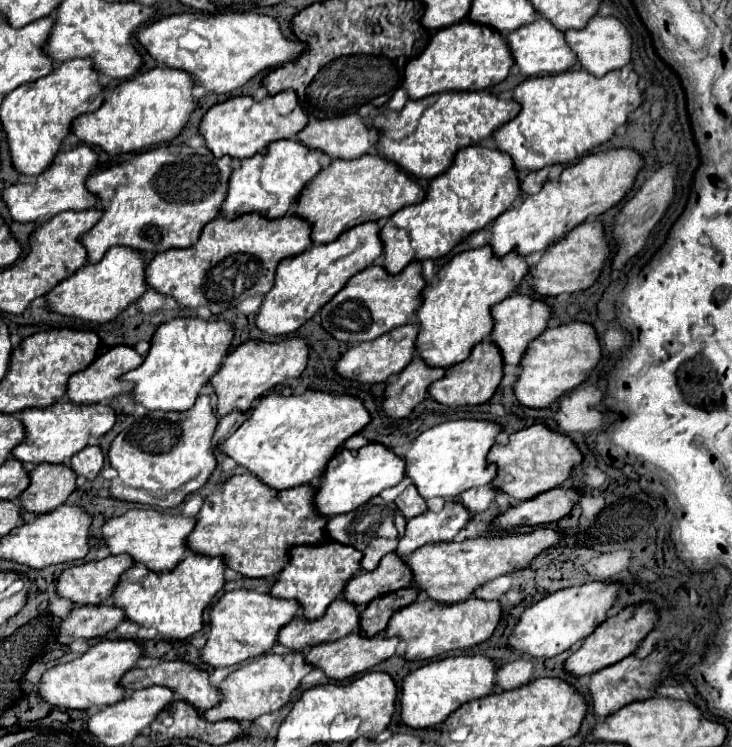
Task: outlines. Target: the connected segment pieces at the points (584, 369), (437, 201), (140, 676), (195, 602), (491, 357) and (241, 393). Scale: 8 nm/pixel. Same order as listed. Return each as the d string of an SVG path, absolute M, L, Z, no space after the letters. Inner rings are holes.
M568 322L556 328L548 328L538 336L522 358L522 372L514 386L520 404L530 408L546 408L566 392L574 390L588 380L592 370L600 362L600 342L596 330L588 322Z
M468 146L454 156L454 164L436 176L420 204L398 210L382 226L380 238L384 242L384 268L390 274L400 274L414 260L442 258L468 234L486 228L520 198L520 180L512 158L498 148Z
M184 660L162 662L156 668L134 668L124 674L120 684L126 688L148 688L154 684L168 686L200 712L206 712L220 702L220 692L210 684L208 672Z
M188 552L188 556L168 572L148 572L148 568L136 564L122 574L112 594L112 604L122 608L128 620L134 620L144 628L156 628L158 638L184 640L204 628L204 610L226 584L226 568L224 558L208 558L198 552Z
M480 342L472 348L470 356L460 362L460 364L454 364L452 368L446 370L444 378L436 380L428 392L434 400L438 400L440 404L446 404L446 406L466 406L466 404L482 404L486 400L492 398L492 394L496 392L500 380L502 380L502 354L500 354L500 348L494 344L494 342Z
M300 336L294 338L284 338L282 342L260 342L260 340L248 340L240 344L234 352L228 352L228 356L222 362L222 368L218 374L210 380L210 384L216 390L218 402L216 402L216 412L218 416L224 416L232 412L232 408L248 410L262 394L270 392L286 376L298 378L302 370L306 368L308 362L308 342Z

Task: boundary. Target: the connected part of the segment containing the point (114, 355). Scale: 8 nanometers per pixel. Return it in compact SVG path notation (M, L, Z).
M114 346L114 348L110 348L108 352L100 354L86 370L82 370L80 374L74 374L68 380L68 390L66 390L68 400L72 400L76 404L94 404L94 402L108 402L114 396L132 392L132 384L128 384L126 380L120 380L120 376L124 376L126 372L140 366L142 360L144 358L132 346Z

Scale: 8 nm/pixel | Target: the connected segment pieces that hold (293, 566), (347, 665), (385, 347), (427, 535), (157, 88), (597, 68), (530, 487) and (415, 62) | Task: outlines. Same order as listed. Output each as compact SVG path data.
M322 542L318 546L292 548L290 562L280 574L278 582L274 584L272 596L294 598L302 604L306 618L310 620L320 618L328 610L328 604L332 604L332 600L336 600L344 592L352 576L356 576L362 570L360 560L362 560L362 554L356 548L344 546L338 542Z
M354 632L354 634L348 634L340 640L334 640L334 642L324 642L324 644L318 644L310 650L310 654L306 656L306 660L316 666L316 668L322 668L326 672L326 676L334 678L334 680L344 680L344 678L350 678L354 674L360 674L360 672L366 672L370 670L372 666L384 662L386 658L394 656L396 654L396 648L398 648L398 642L400 638L386 638L386 636L374 636L374 638L366 638L362 636L360 632Z
M410 322L410 324L394 328L392 332L382 334L376 340L360 342L348 348L348 352L338 360L336 370L340 376L358 380L358 382L386 382L388 376L402 372L404 366L410 364L414 354L416 354L416 322Z
M446 502L440 512L426 510L420 516L408 520L406 534L400 540L396 552L398 556L410 556L414 550L428 542L452 540L460 528L470 520L470 512L460 502Z
M158 66L148 72L140 72L118 84L96 112L78 116L72 122L72 132L84 144L106 150L112 156L170 142L184 130L196 110L196 98L192 94L194 88L196 84L192 84L192 78L186 72L176 72L176 68Z
M594 16L582 30L566 30L566 42L576 52L582 68L594 76L624 68L632 62L632 36L628 28L614 16Z
M534 424L530 428L510 434L506 446L494 446L488 454L488 460L498 464L498 476L494 478L494 486L522 502L562 486L570 478L570 472L578 464L582 464L584 454L570 436L554 432L544 424Z
M458 22L448 28L438 30L428 40L428 46L422 54L414 56L406 64L404 88L412 100L426 98L430 94L446 92L446 90L484 90L498 82L502 82L512 64L512 54L508 52L506 38L484 24L476 22Z

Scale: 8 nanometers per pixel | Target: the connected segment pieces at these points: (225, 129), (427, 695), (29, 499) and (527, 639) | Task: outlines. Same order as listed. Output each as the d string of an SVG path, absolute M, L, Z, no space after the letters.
M288 90L266 96L258 102L252 96L236 96L220 102L206 112L200 124L200 132L206 138L206 146L212 150L214 156L228 154L232 158L248 158L256 152L264 152L264 148L268 148L268 144L276 140L294 138L306 124L308 112L304 112L304 106L298 104L296 92Z
M450 656L420 666L402 682L400 712L404 724L410 728L432 728L442 724L460 704L492 694L496 688L498 668L500 666L490 656Z
M38 464L30 478L30 486L20 496L20 504L28 512L52 512L76 490L76 472L68 464Z
M592 580L580 586L572 586L572 588L564 588L564 590L548 594L546 598L542 598L540 602L536 602L522 614L520 622L516 624L508 640L510 646L514 646L518 652L526 652L538 658L556 656L576 646L586 636L590 636L598 624L606 620L608 610L618 600L620 588L622 588L622 582Z

